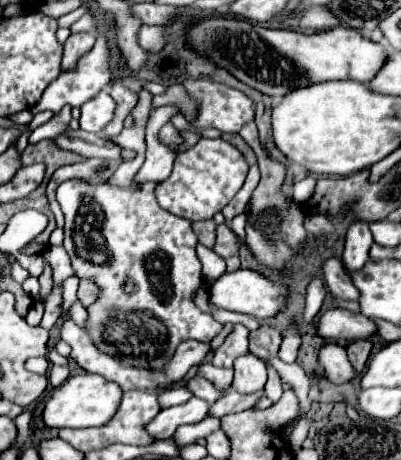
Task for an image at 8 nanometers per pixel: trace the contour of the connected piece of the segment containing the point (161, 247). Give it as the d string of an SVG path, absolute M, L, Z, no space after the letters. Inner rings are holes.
M67 179L65 183L59 185L57 189L57 201L61 205L61 211L65 215L65 241L63 247L67 249L69 257L71 257L71 265L73 271L79 279L91 279L97 287L99 287L99 297L93 305L87 307L87 335L91 337L91 341L95 341L95 345L99 347L99 351L117 357L123 365L133 365L133 367L141 367L141 369L153 369L153 371L163 371L165 365L169 363L169 359L173 357L175 349L179 343L187 341L187 339L201 339L205 343L211 343L211 339L223 329L221 323L217 323L211 315L203 313L197 305L195 305L195 293L203 283L203 275L201 275L201 263L197 259L195 247L197 247L197 235L193 235L191 223L187 219L181 219L177 215L171 215L169 211L165 211L155 197L155 187L159 183L137 183L137 189L127 189L127 187L117 187L111 181L103 181L103 183L89 183L83 179Z

